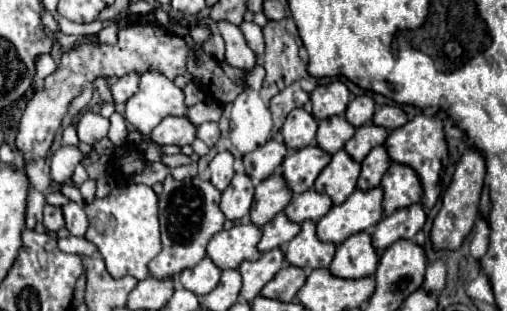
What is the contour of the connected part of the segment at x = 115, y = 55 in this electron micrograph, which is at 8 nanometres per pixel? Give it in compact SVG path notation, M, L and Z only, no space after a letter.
M129 24L125 28L119 28L117 32L117 44L103 44L99 40L85 40L79 46L73 46L69 52L63 52L57 70L49 74L43 82L43 90L37 90L21 116L19 122L19 134L17 134L17 148L25 152L25 162L35 162L43 158L53 138L61 126L63 116L67 114L69 104L73 98L77 98L87 82L95 82L97 78L107 76L125 76L129 72L159 72L169 80L175 80L179 74L187 74L187 58L189 48L181 36L165 32L157 24Z

